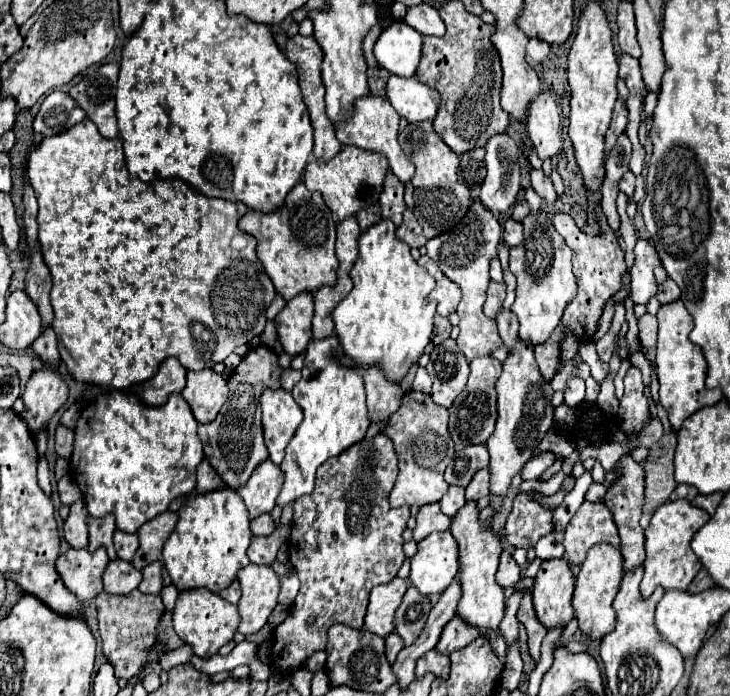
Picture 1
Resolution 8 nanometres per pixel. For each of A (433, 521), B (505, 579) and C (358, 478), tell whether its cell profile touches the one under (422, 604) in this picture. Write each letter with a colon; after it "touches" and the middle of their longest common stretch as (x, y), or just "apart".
A: apart
B: apart
C: apart

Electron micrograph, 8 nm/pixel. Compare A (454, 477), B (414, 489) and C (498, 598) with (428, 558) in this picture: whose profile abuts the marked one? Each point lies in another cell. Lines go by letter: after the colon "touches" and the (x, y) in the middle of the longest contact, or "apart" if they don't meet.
A: apart
B: apart
C: touches (457, 549)

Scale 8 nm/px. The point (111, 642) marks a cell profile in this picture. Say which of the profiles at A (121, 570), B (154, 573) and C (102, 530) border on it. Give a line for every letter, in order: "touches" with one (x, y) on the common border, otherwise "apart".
A: touches (119, 594)
B: touches (148, 593)
C: apart

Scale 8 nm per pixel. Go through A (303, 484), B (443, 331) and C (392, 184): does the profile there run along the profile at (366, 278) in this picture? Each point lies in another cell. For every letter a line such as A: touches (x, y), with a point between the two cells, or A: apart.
A: touches (339, 343)
B: touches (432, 327)
C: touches (390, 220)

